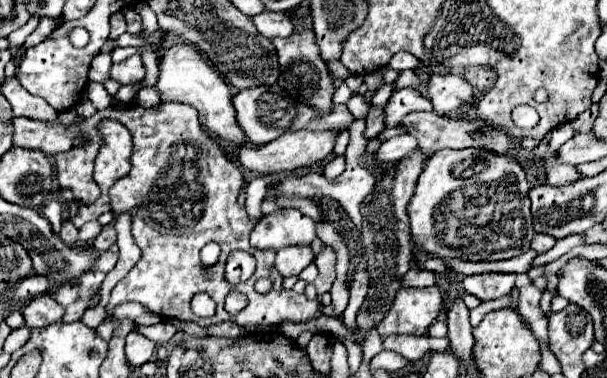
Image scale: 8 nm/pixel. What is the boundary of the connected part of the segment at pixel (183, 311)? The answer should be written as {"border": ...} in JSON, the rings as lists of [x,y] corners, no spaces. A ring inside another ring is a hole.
{"border":[[[163,103],[159,109],[145,109],[141,105],[129,105],[129,111],[125,111],[125,107],[109,107],[109,109],[103,109],[103,111],[97,111],[91,119],[83,119],[79,123],[81,131],[85,131],[85,137],[87,137],[87,143],[73,149],[73,151],[67,151],[67,153],[61,153],[61,155],[55,155],[55,167],[57,167],[57,179],[61,183],[61,187],[69,187],[75,195],[77,201],[83,201],[83,203],[93,203],[97,197],[99,197],[99,187],[97,183],[93,181],[93,161],[101,149],[101,133],[99,133],[99,123],[101,119],[115,119],[119,121],[121,125],[125,125],[129,129],[129,133],[133,135],[133,167],[131,167],[131,173],[127,173],[125,177],[121,177],[111,189],[109,189],[109,197],[111,197],[111,207],[113,207],[113,213],[119,215],[123,211],[129,211],[133,215],[133,241],[139,245],[141,249],[141,259],[139,263],[127,273],[125,279],[121,279],[115,289],[111,291],[111,303],[109,303],[109,313],[115,309],[115,305],[119,303],[127,303],[127,301],[135,301],[135,303],[141,303],[145,309],[165,317],[165,319],[181,319],[181,321],[193,321],[201,327],[209,327],[209,325],[215,325],[215,323],[221,323],[221,321],[233,321],[241,327],[249,327],[249,325],[279,325],[281,321],[309,321],[317,315],[319,315],[320,304],[317,299],[309,300],[305,297],[305,294],[298,294],[295,291],[285,291],[283,289],[283,277],[281,273],[275,269],[275,251],[259,251],[255,247],[251,247],[249,243],[249,235],[255,227],[255,221],[247,215],[245,207],[239,207],[237,203],[237,197],[245,185],[245,179],[243,179],[243,173],[225,157],[225,153],[219,149],[217,141],[211,139],[199,125],[199,117],[197,117],[197,109],[193,109],[191,105],[185,105],[185,103]],[[209,241],[217,243],[221,247],[221,257],[219,257],[219,263],[211,269],[211,273],[205,273],[201,269],[201,261],[199,261],[199,251],[203,245],[207,245]],[[233,249],[245,249],[249,253],[255,255],[257,259],[257,269],[253,273],[251,279],[247,279],[245,283],[239,283],[239,285],[231,285],[227,283],[225,279],[225,261],[227,261],[227,255],[233,251]],[[259,277],[273,277],[275,281],[275,289],[267,295],[259,295],[255,289],[253,289],[253,283],[259,279]],[[229,291],[241,291],[249,297],[249,305],[239,313],[239,315],[229,315],[225,309],[223,309],[223,303],[225,303],[225,297]],[[195,293],[207,293],[215,303],[217,303],[217,315],[215,317],[209,317],[209,319],[201,319],[197,315],[193,315],[191,307],[189,307],[189,301]]]}

